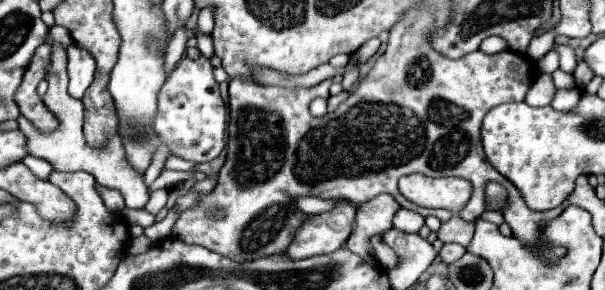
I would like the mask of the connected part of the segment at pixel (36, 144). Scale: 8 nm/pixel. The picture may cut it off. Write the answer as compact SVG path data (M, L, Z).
M53 44L53 54L51 54L51 64L49 64L49 74L47 74L47 82L49 82L49 90L43 96L43 104L47 106L47 110L59 120L55 132L39 132L35 128L35 124L31 124L29 120L25 120L25 116L19 116L19 130L27 136L27 150L33 156L45 158L53 164L55 170L59 172L77 172L77 170L85 170L89 172L97 184L107 186L111 190L121 192L125 206L127 208L143 208L149 200L147 194L147 186L143 184L143 176L137 174L125 160L125 150L121 144L121 136L115 134L111 136L111 140L107 140L107 148L91 148L83 136L83 102L75 100L69 92L67 92L67 84L69 84L69 76L67 76L67 54L65 48L61 48L59 44Z

